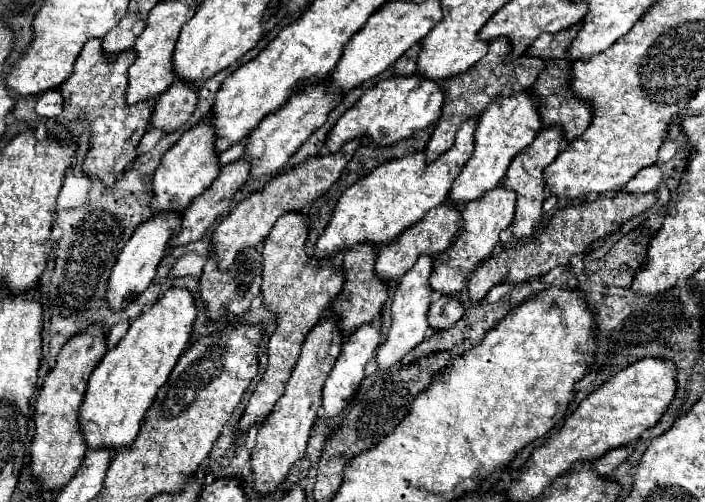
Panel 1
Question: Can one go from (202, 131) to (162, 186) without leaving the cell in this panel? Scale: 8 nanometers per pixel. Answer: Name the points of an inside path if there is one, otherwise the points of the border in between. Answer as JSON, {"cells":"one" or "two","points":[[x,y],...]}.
{"cells":"one","points":[[182,173]]}

